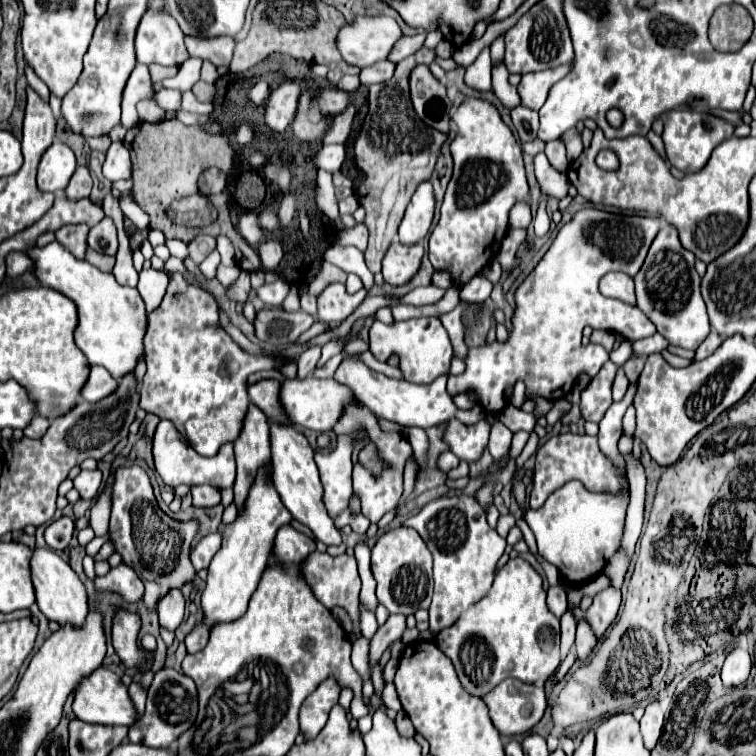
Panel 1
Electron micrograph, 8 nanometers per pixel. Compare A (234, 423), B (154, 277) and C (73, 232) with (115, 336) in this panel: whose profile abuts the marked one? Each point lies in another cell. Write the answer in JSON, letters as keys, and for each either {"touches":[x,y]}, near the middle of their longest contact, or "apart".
{"A":{"touches":[144,335]},"B":{"touches":[142,301]},"C":{"touches":[69,250]}}

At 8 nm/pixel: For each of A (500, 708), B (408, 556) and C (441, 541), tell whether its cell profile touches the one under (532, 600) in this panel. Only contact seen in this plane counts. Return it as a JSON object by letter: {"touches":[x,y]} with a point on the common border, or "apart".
{"A":{"touches":[514,678]},"B":"apart","C":{"touches":[470,607]}}

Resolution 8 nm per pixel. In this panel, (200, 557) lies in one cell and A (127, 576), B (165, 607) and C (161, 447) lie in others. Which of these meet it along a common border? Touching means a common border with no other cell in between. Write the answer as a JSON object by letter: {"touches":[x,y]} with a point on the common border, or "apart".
{"A":"apart","B":"apart","C":"apart"}

